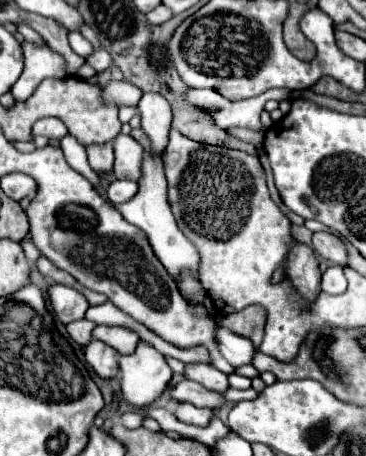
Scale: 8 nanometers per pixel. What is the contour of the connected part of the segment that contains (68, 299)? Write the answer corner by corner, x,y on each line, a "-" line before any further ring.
54,284
54,286
50,286
48,296
50,296
52,308
56,312
56,318
64,324
70,324
74,320
82,320
86,310
90,308
86,298
82,298
82,294
78,294
78,290
74,290
70,286

